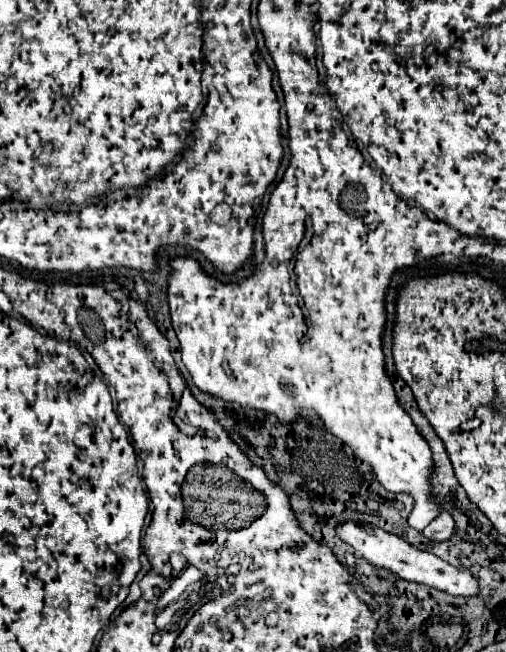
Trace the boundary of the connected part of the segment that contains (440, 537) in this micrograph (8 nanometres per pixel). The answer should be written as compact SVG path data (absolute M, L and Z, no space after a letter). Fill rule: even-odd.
M440 513L436 519L430 521L430 525L426 525L422 533L432 541L446 541L454 534L454 527L455 523L451 520L451 516Z

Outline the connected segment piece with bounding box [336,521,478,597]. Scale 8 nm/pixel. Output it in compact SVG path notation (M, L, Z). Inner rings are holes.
M344 523L338 529L338 535L342 537L342 541L350 543L358 553L362 553L362 557L366 561L370 561L376 567L384 567L390 569L392 573L400 575L406 581L414 581L414 583L424 583L428 587L446 591L450 595L462 595L462 597L470 597L470 595L478 595L478 581L474 579L474 575L468 569L456 569L450 563L438 559L434 553L422 551L410 543L406 543L404 539L400 539L398 535L386 533L382 529L374 529L374 531L366 531L362 525L358 523Z

